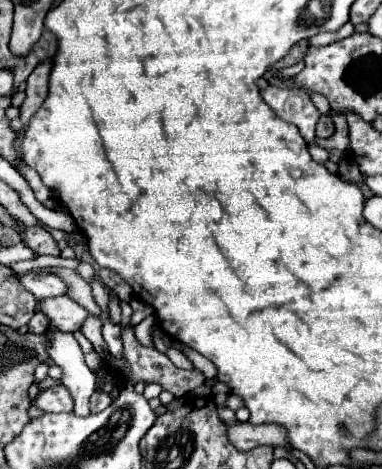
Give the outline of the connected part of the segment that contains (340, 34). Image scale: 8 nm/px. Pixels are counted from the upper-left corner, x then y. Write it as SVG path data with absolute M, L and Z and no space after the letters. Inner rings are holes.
M347 22L347 24L345 24L343 28L339 28L337 32L321 32L321 34L317 34L317 36L309 38L309 42L311 42L313 46L325 46L325 44L331 44L331 42L339 42L339 40L347 38L349 34L353 34L353 32L355 32L353 24Z

